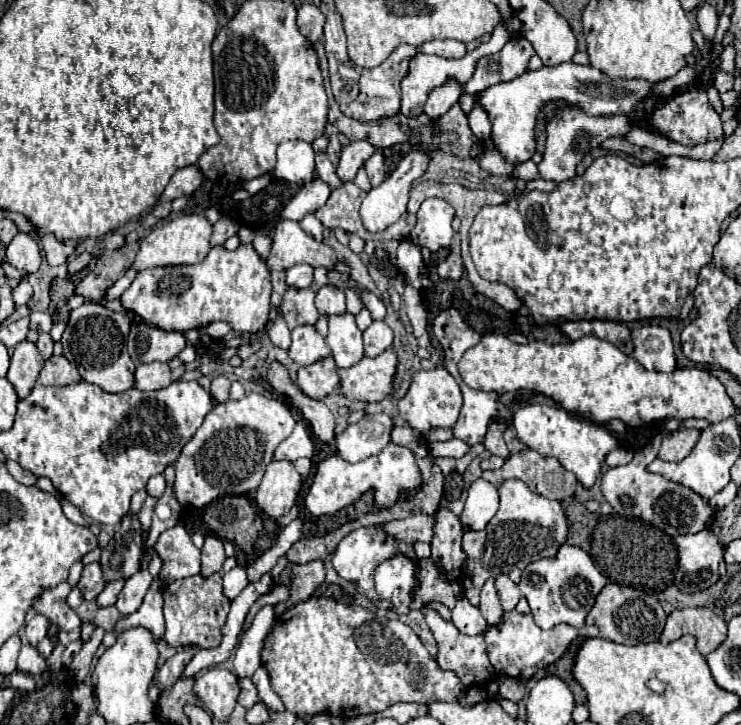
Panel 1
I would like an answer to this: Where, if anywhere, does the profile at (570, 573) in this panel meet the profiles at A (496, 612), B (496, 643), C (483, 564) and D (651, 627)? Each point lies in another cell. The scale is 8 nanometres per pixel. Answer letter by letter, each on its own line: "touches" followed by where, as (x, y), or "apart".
A: apart
B: touches (554, 626)
C: touches (544, 558)
D: touches (594, 602)

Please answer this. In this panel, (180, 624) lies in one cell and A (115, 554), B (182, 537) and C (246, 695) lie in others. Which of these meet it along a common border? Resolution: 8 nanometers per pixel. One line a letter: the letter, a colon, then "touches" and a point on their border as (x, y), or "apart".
A: apart
B: touches (181, 578)
C: apart

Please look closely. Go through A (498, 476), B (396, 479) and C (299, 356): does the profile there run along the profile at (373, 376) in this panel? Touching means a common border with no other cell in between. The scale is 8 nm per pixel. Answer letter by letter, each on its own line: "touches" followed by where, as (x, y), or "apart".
A: apart
B: apart
C: apart

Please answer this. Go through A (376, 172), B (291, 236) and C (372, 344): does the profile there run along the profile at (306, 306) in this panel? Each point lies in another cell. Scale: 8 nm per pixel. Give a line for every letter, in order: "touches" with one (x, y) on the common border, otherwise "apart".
A: apart
B: touches (282, 297)
C: apart

